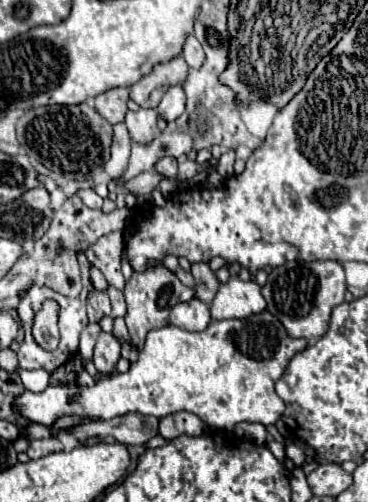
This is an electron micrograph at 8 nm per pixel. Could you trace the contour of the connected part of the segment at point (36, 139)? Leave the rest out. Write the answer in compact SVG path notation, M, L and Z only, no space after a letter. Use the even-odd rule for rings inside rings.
M87 102L77 106L43 106L25 112L17 122L17 140L31 160L65 176L67 180L89 180L109 160L113 126Z

